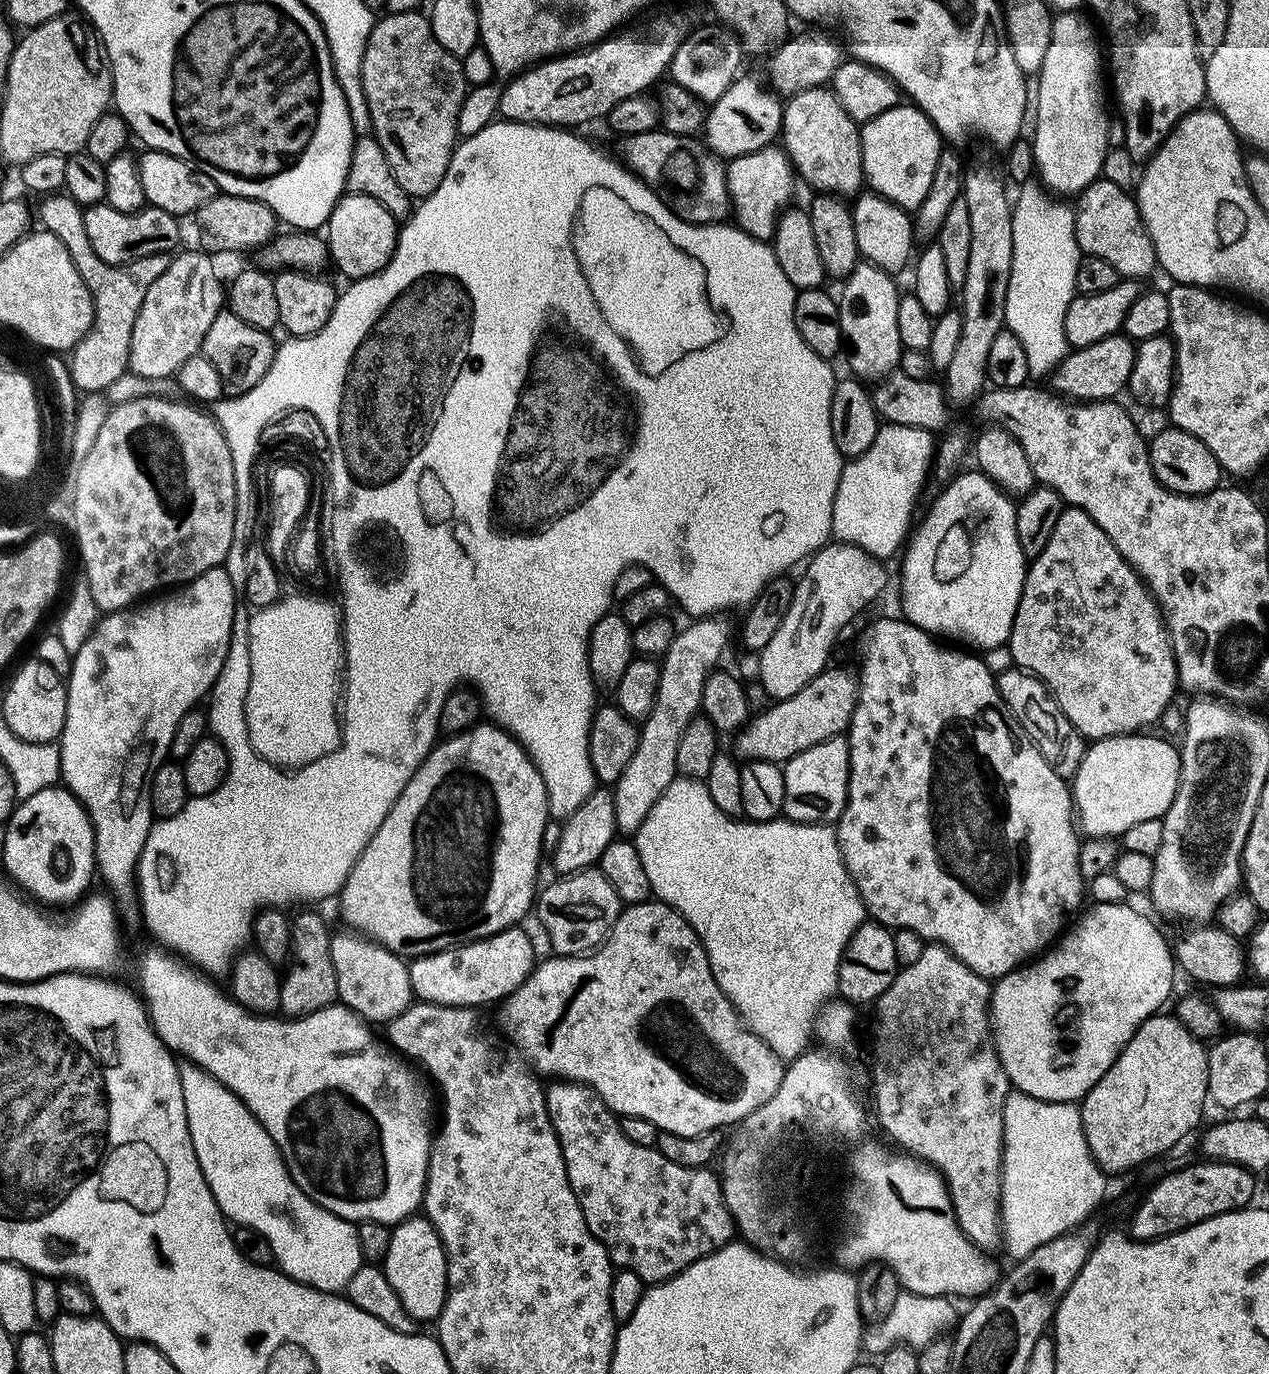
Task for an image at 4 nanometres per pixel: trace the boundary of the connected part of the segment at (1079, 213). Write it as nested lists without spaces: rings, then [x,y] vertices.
[[[1101,178],[1079,193],[1076,202],[1076,241],[1083,255],[1110,262],[1110,266],[1114,266],[1114,270],[1118,270],[1120,277],[1126,280],[1143,281],[1144,276],[1157,271],[1156,251],[1131,191],[1119,189]]]

